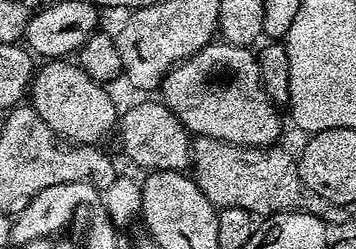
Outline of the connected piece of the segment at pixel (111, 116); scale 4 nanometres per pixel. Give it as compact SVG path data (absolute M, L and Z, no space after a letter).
M67 57L48 59L38 64L31 77L29 106L38 113L41 121L45 121L45 125L49 125L49 129L53 129L53 133L68 143L99 145L117 127L117 110L107 90L104 84L93 81L93 77L89 77L78 62Z

